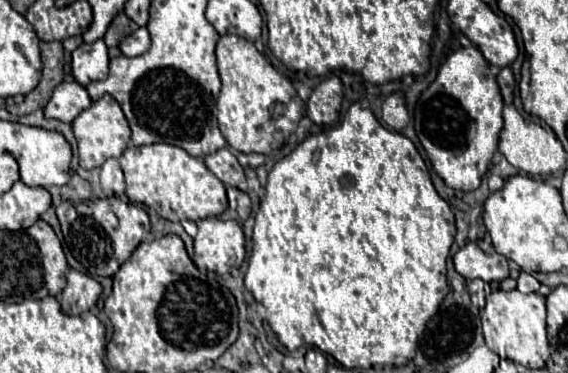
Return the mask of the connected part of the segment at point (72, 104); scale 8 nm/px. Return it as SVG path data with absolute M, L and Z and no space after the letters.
M72 81L72 83L60 83L56 87L56 91L52 93L50 101L44 105L44 115L48 119L58 119L64 123L72 123L74 117L88 109L92 103L92 99L88 97L86 89Z

